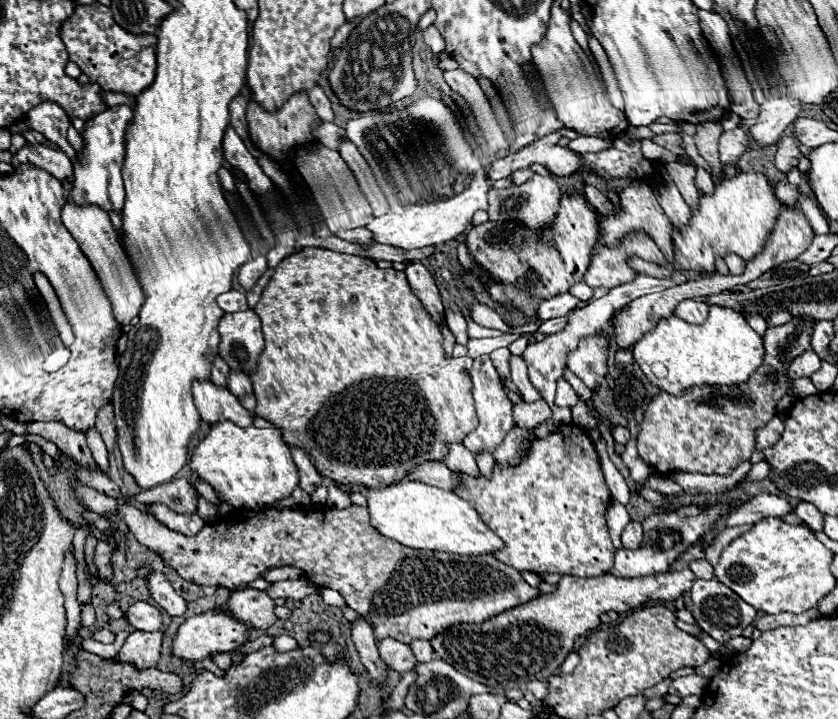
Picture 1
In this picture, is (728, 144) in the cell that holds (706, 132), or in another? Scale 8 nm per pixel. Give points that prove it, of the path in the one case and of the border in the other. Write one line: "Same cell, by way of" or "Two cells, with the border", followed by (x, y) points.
Two cells, with the border (723, 132), (719, 138), (718, 150), (719, 159), (725, 165), (725, 174), (727, 178)

